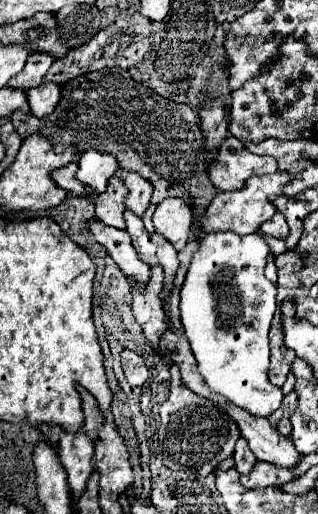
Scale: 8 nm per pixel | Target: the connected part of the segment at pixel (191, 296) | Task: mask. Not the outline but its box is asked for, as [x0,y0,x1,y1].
[180,233,284,417]

